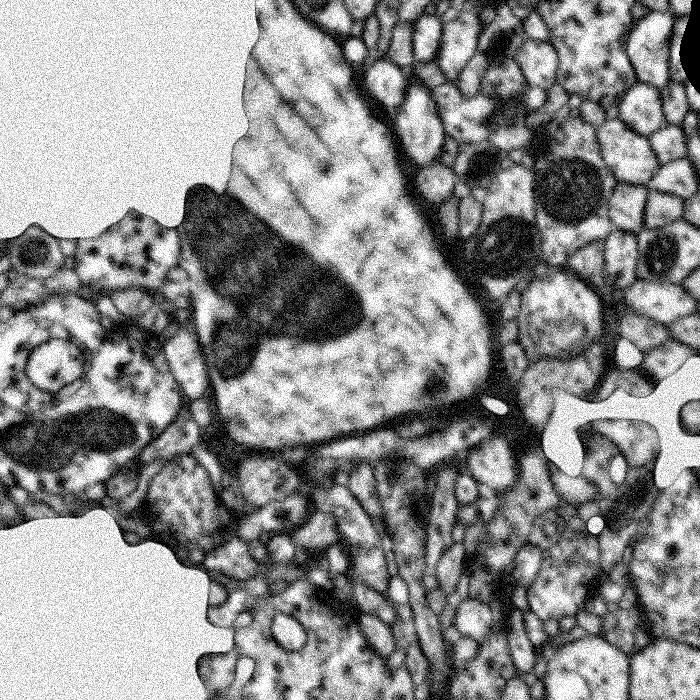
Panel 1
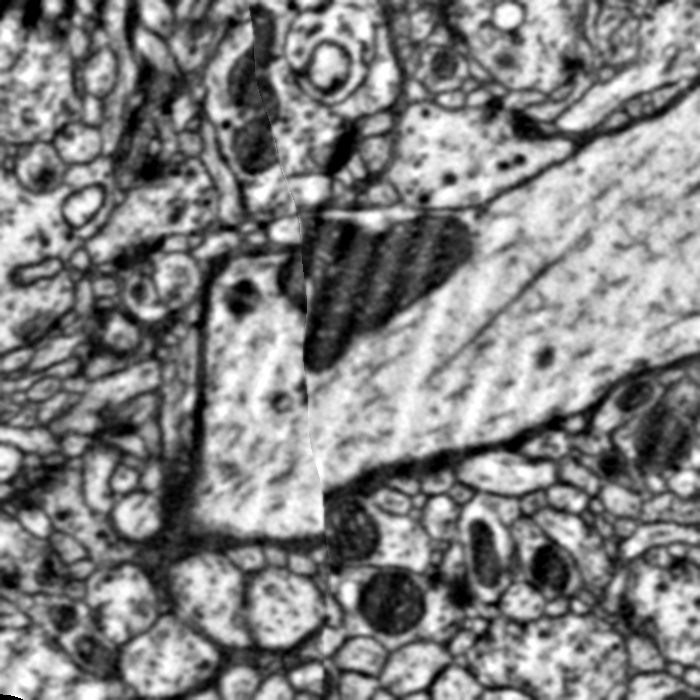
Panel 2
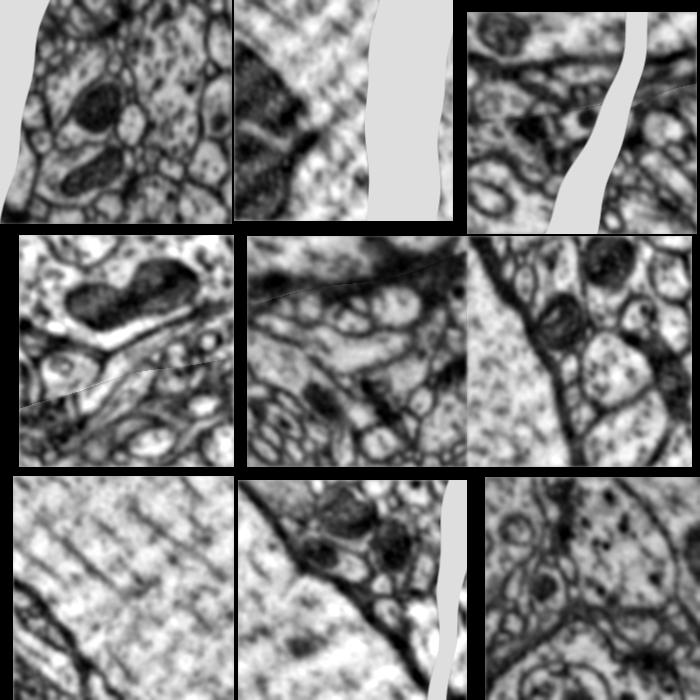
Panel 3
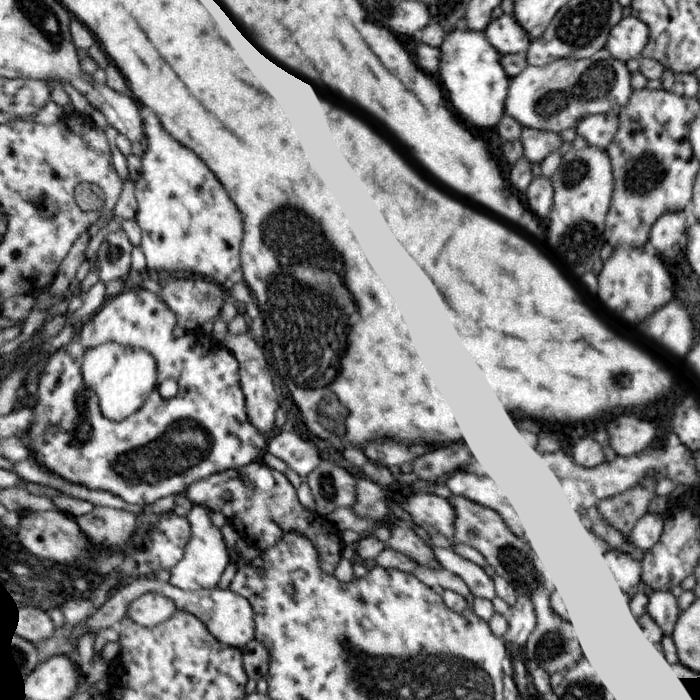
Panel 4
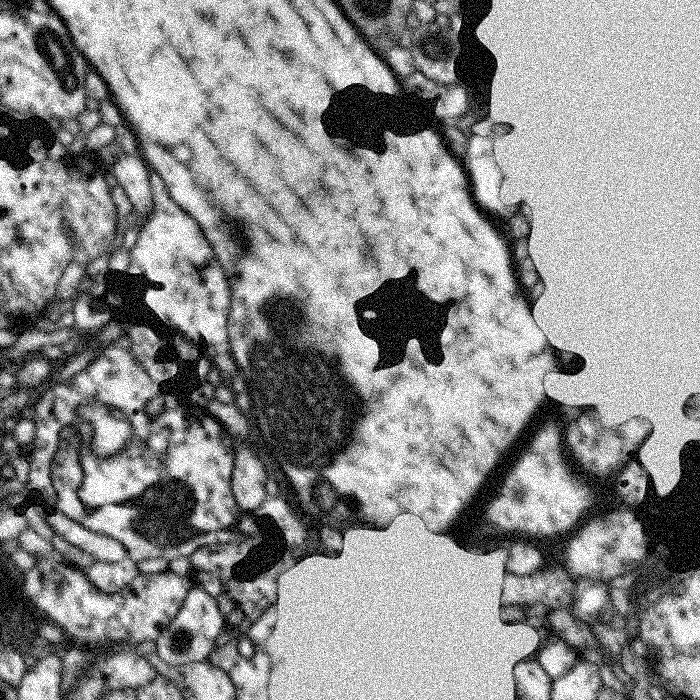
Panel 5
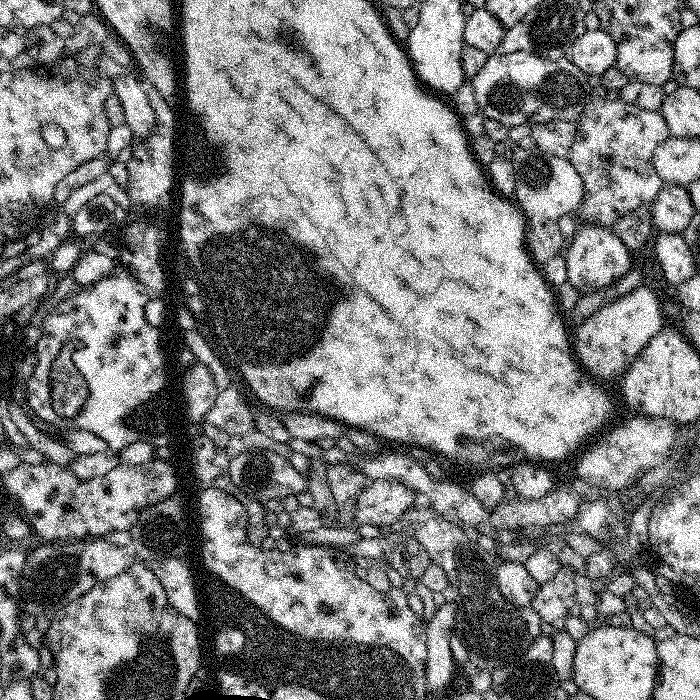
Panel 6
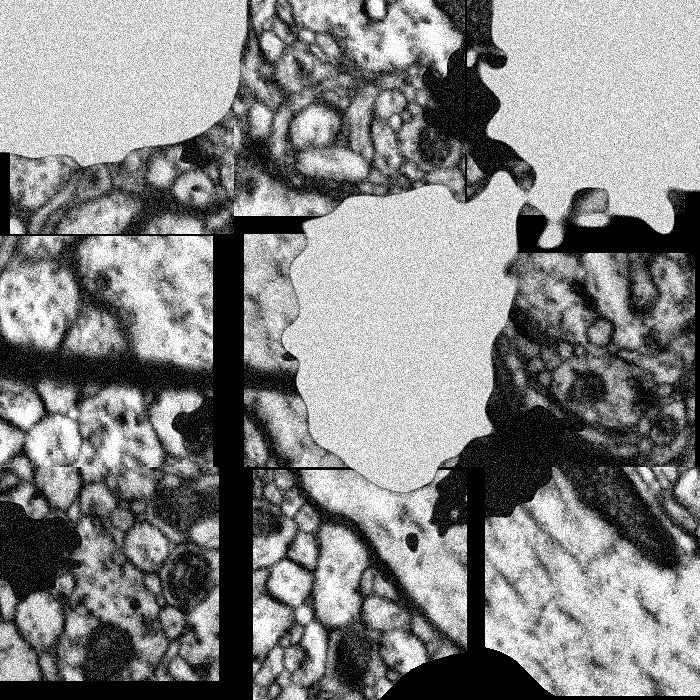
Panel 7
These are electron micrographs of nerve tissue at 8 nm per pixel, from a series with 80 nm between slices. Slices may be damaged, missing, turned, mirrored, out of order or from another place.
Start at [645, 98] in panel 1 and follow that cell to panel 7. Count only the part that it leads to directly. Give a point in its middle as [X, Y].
[55, 472]

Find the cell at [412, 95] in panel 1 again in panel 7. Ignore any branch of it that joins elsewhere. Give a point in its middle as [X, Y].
[340, 564]

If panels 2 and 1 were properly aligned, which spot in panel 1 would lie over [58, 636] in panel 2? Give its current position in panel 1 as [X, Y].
[632, 522]

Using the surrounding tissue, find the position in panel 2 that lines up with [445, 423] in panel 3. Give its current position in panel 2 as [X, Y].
[5, 534]

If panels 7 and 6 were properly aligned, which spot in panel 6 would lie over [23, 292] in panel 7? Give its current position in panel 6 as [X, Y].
[679, 387]

